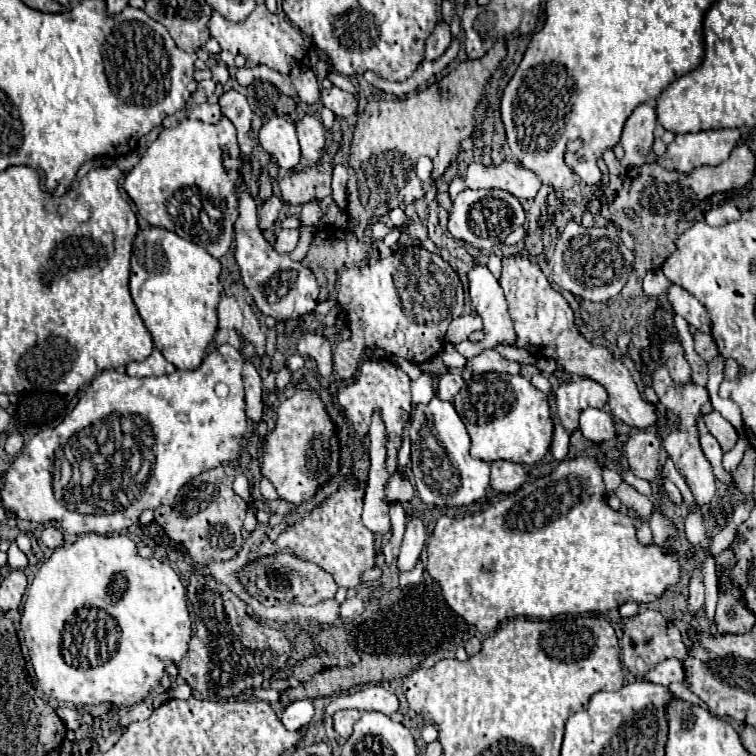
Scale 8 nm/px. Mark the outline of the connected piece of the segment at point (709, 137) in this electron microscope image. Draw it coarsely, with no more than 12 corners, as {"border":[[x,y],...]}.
{"border":[[740,129],[676,135],[666,155],[676,171],[720,165]]}

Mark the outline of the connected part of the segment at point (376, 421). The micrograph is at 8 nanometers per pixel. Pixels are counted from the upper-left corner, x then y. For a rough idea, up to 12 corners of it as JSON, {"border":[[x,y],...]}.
{"border":[[384,423],[370,427],[370,477],[362,521],[372,533],[390,533]]}

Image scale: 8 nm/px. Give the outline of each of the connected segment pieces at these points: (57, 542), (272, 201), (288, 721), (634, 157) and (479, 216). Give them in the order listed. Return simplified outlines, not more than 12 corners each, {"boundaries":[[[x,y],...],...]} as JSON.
{"boundaries":[[[54,525],[42,531],[42,543],[50,549],[62,545],[62,531]],[[276,195],[262,205],[262,231],[274,225],[282,201]],[[310,699],[290,703],[282,713],[286,729],[300,729],[314,717]],[[644,103],[628,117],[622,167],[640,167],[654,143],[656,111]],[[464,189],[446,227],[454,239],[492,249],[520,223],[512,193]]]}

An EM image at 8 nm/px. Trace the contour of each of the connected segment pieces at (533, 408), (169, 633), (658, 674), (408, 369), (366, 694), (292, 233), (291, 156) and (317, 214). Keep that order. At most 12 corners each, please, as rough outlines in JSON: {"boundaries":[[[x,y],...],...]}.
{"boundaries":[[[470,375],[454,407],[470,455],[532,465],[548,397],[522,375]],[[120,533],[54,549],[20,629],[38,683],[130,707],[186,655],[186,587]],[[664,659],[642,675],[644,681],[668,687],[684,683],[680,659]],[[390,356],[411,380],[423,371],[415,363],[397,356]],[[382,685],[334,697],[322,713],[340,709],[398,711],[398,697]],[[282,229],[274,249],[290,253],[298,243],[298,229]],[[268,117],[260,145],[276,157],[280,169],[300,163],[294,123]],[[316,201],[302,205],[300,221],[316,225],[322,215]]]}

